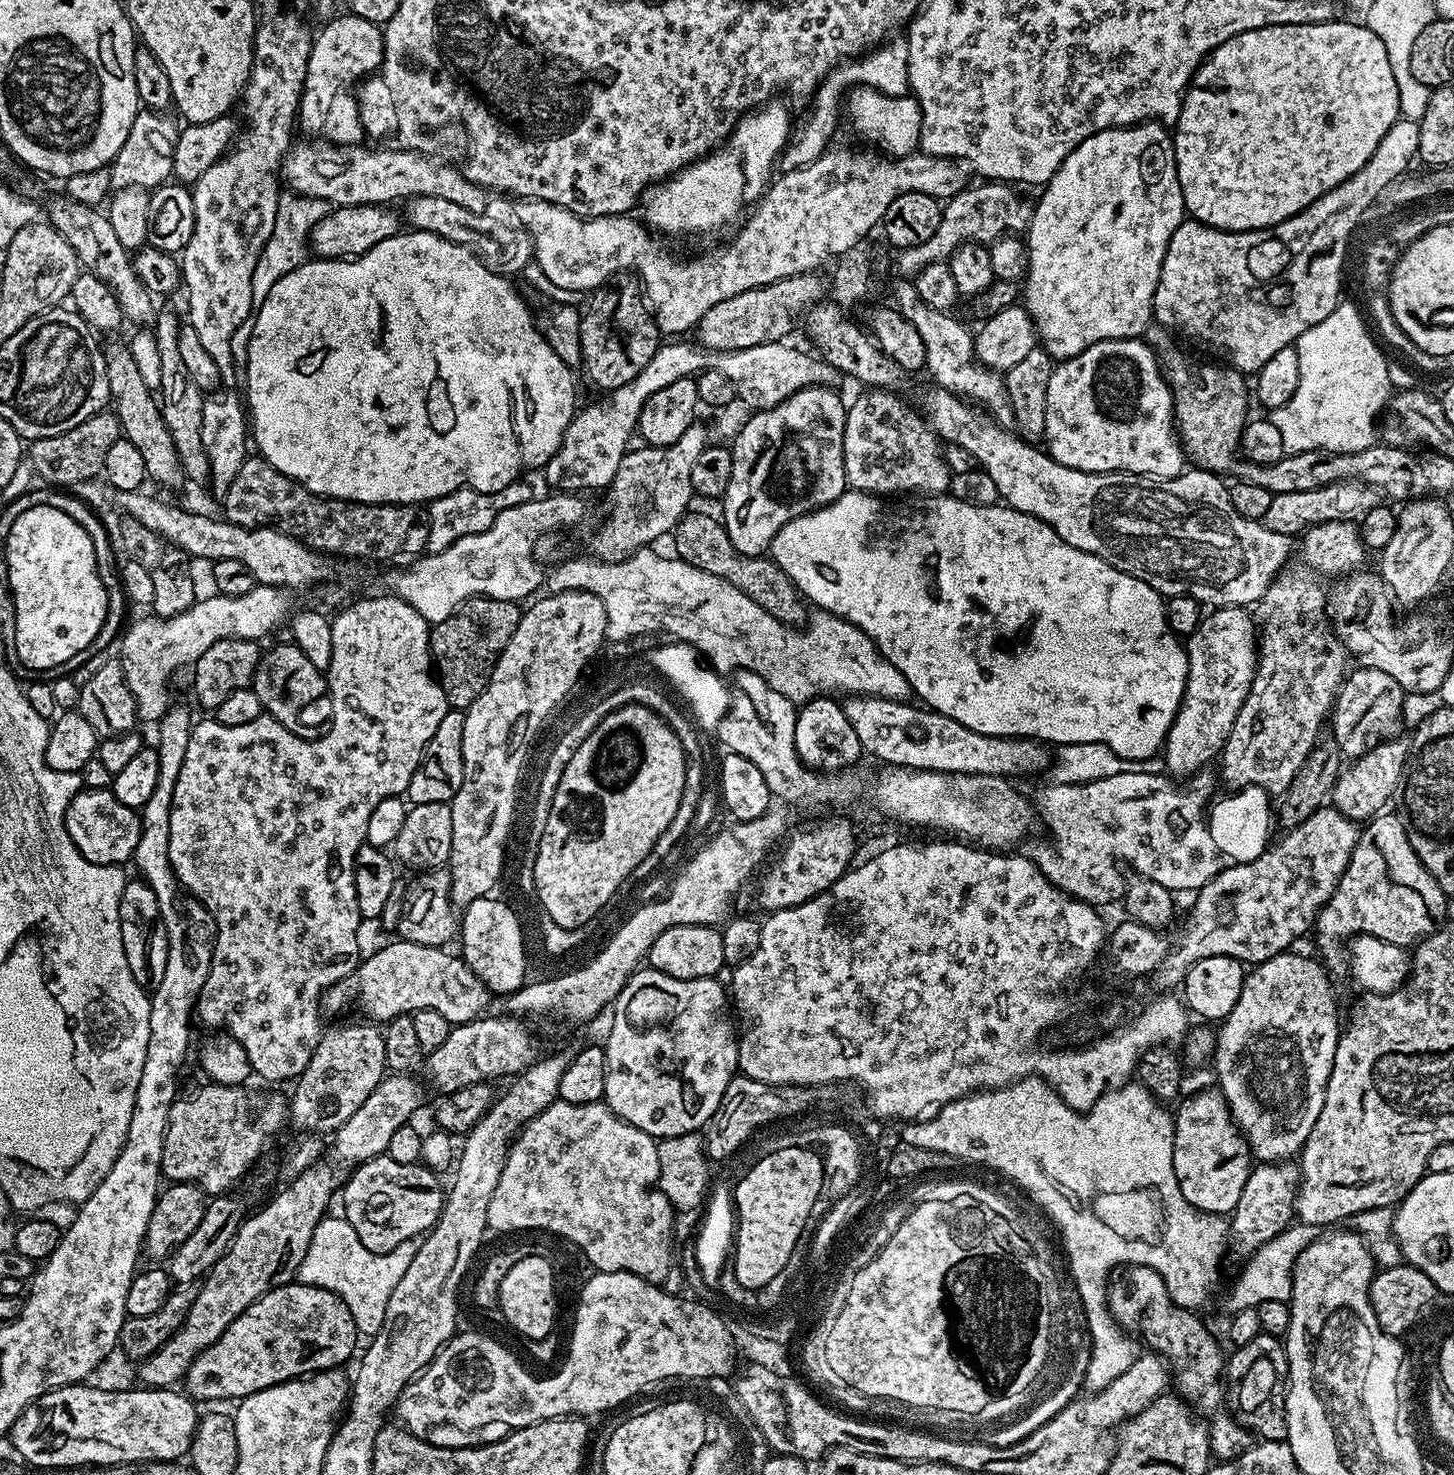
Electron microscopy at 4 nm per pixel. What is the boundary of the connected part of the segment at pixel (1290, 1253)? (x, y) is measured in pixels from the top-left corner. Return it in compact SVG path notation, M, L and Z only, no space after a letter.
M1293 1223L1284 1229L1281 1236L1275 1236L1270 1242L1266 1242L1247 1257L1244 1269L1228 1296L1229 1309L1232 1312L1256 1308L1262 1302L1274 1302L1275 1300L1292 1299L1292 1272L1296 1269L1296 1260L1304 1247L1315 1240L1317 1229L1310 1224Z

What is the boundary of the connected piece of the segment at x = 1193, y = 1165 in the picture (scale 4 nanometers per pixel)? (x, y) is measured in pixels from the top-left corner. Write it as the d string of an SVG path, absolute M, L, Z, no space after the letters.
M1215 1087L1186 1096L1179 1101L1180 1109L1174 1112L1174 1174L1178 1178L1178 1190L1182 1190L1182 1198L1186 1198L1186 1202L1190 1202L1190 1206L1199 1212L1227 1217L1238 1206L1238 1198L1242 1198L1242 1186L1246 1186L1246 1178L1254 1167L1248 1142L1233 1123L1232 1111L1228 1109L1223 1094Z

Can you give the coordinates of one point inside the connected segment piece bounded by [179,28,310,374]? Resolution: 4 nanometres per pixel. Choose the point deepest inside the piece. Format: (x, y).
(235, 203)

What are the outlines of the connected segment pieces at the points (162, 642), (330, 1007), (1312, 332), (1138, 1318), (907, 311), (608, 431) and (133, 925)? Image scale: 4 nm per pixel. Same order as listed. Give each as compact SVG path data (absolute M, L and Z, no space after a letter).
M257 584L250 594L242 596L211 595L205 600L204 597L197 599L192 607L177 616L152 614L147 619L133 619L123 629L118 640L118 662L134 694L137 709L142 710L143 719L145 716L152 722L159 722L167 714L174 700L168 689L168 679L175 668L196 665L198 658L202 658L202 654L206 654L206 650L210 650L210 646L219 640L263 641L263 636L270 635L284 619L285 623L293 611L285 589L271 588L265 584Z
M393 938L373 956L365 955L351 976L327 988L320 998L320 1006L325 1013L340 1012L347 1004L360 1000L361 1010L372 1022L392 1020L403 1012L411 1014L429 1008L455 1026L471 1025L483 1013L480 1011L487 1006L488 999L487 986L459 955L451 956L444 948L431 948L418 942Z
M1341 302L1335 310L1326 314L1326 318L1322 318L1322 322L1318 322L1318 326L1310 326L1310 330L1304 332L1304 348L1299 349L1298 358L1298 390L1294 390L1294 398L1290 398L1286 406L1275 409L1270 416L1272 424L1278 426L1282 434L1285 453L1357 452L1377 443L1376 415L1386 408L1394 387L1392 388L1392 376L1388 373L1388 360L1372 341L1367 327L1369 325L1360 308L1358 310L1352 304Z
M1125 1265L1113 1269L1109 1273L1108 1285L1108 1307L1116 1323L1130 1334L1136 1334L1141 1328L1149 1349L1164 1356L1174 1366L1180 1366L1179 1395L1185 1401L1196 1402L1204 1410L1222 1406L1226 1398L1223 1378L1226 1360L1211 1332L1196 1316L1198 1314L1173 1303L1161 1276L1149 1267Z
M898 278L892 286L893 305L903 314L918 334L926 347L925 371L932 376L937 387L948 389L969 401L980 405L1001 427L1011 427L1015 420L1009 404L1008 392L1005 390L1003 377L990 371L976 358L975 337L973 333L947 311L938 311L928 306L920 298L913 281Z
M680 342L661 343L660 349L654 354L654 358L650 358L650 362L646 362L646 366L642 366L640 373L634 378L630 378L630 382L611 389L605 395L608 396L605 400L600 400L597 404L590 405L589 408L581 407L577 411L576 415L572 417L571 422L566 426L566 434L562 438L558 450L548 459L548 463L542 469L542 475L548 479L548 484L552 487L549 489L563 490L568 494L583 493L583 488L607 489L614 478L614 474L618 474L618 466L622 462L624 453L629 451L630 443L628 444L628 439L631 438L632 434L634 436L634 433L637 431L640 412L645 402L656 391L670 386L672 382L685 381L708 369L712 369L720 372L732 384L739 403L749 404L749 409L752 410L763 410L786 402L786 398L798 394L804 388L832 386L835 385L834 382L838 379L836 369L831 368L825 360L817 358L815 355L813 355L814 357L807 356L802 349L791 348L788 342L750 346L746 350L730 350L729 352L712 352L708 348L701 348L694 342L691 342L692 344L676 343Z
M133 878L125 883L122 898L118 902L118 922L122 930L122 950L126 950L126 962L130 962L130 974L134 974L134 982L146 990L157 988L166 970L168 935L160 917L158 898L154 898L154 890L150 890L146 881Z

